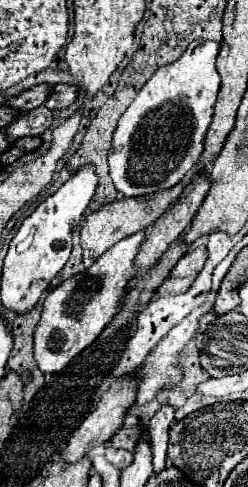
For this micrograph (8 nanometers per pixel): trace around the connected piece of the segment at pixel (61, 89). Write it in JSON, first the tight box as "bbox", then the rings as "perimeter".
{"bbox":[45,84,77,110],"perimeter":[[[55,84],[51,88],[51,94],[45,100],[45,106],[49,110],[59,110],[59,108],[67,108],[73,100],[77,98],[77,86],[69,86],[69,84]]]}

